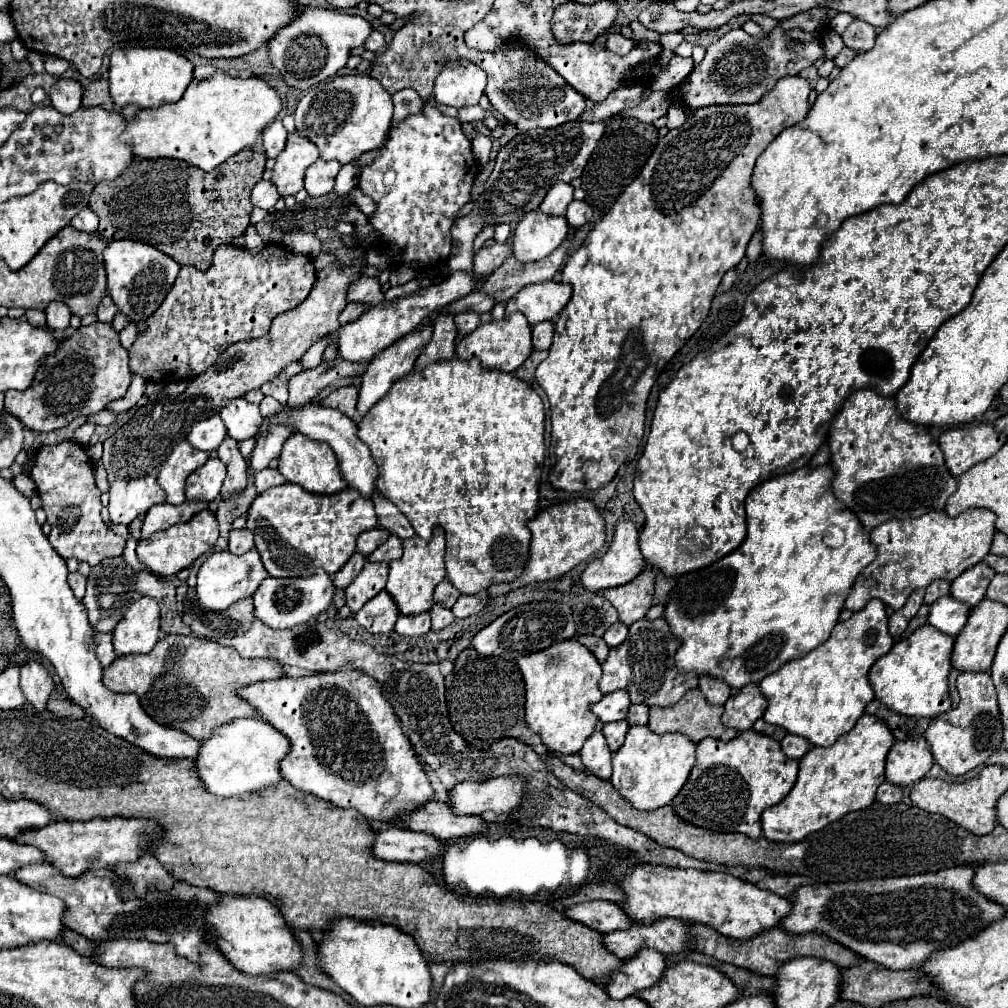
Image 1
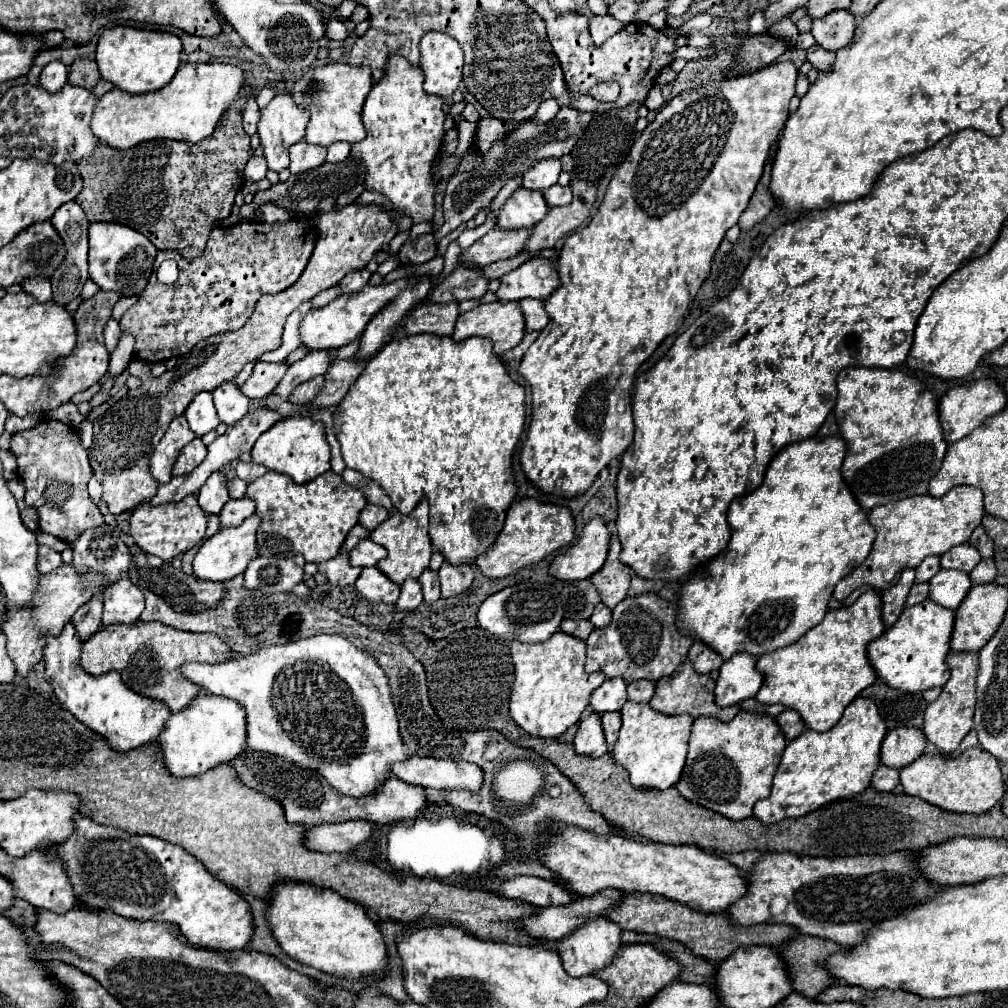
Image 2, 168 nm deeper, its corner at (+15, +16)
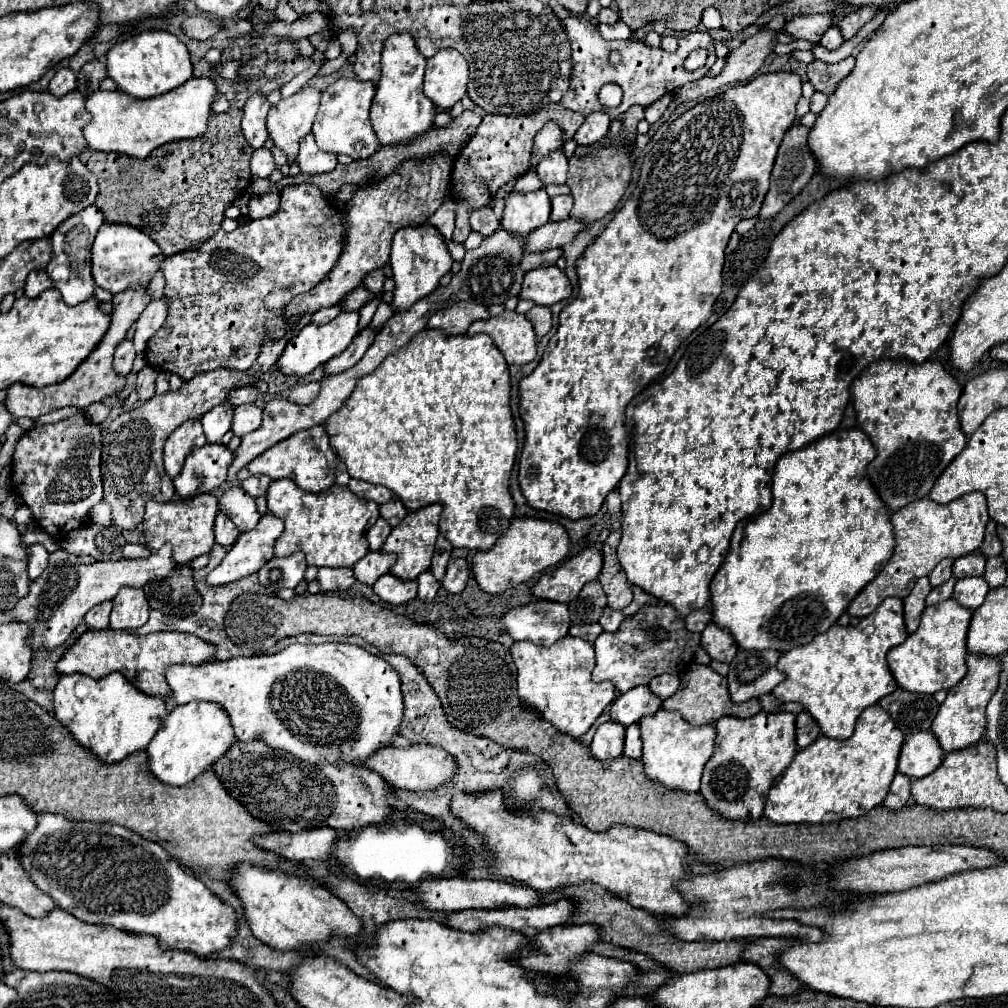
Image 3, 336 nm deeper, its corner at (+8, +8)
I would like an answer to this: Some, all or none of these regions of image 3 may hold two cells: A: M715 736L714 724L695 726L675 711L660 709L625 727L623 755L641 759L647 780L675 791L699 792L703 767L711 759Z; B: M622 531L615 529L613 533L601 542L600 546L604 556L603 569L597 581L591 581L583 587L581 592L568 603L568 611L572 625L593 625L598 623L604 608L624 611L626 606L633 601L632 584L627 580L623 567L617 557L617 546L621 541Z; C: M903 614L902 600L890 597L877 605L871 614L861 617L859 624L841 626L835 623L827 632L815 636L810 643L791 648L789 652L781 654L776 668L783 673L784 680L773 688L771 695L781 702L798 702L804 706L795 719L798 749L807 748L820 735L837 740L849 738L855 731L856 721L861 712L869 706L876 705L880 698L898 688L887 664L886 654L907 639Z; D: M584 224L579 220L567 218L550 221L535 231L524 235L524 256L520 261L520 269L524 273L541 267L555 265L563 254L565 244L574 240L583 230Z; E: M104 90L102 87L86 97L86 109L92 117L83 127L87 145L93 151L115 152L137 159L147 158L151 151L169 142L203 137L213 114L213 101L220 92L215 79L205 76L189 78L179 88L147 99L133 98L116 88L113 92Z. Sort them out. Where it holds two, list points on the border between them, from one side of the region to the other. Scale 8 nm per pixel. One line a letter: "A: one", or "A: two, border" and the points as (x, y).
A: two, border (638, 723), (641, 740), (640, 758)
B: two, border (597, 581), (600, 583), (608, 606)
C: two, border (804, 708), (817, 724), (821, 734)
D: two, border (562, 248), (555, 247), (524, 255)
E: one

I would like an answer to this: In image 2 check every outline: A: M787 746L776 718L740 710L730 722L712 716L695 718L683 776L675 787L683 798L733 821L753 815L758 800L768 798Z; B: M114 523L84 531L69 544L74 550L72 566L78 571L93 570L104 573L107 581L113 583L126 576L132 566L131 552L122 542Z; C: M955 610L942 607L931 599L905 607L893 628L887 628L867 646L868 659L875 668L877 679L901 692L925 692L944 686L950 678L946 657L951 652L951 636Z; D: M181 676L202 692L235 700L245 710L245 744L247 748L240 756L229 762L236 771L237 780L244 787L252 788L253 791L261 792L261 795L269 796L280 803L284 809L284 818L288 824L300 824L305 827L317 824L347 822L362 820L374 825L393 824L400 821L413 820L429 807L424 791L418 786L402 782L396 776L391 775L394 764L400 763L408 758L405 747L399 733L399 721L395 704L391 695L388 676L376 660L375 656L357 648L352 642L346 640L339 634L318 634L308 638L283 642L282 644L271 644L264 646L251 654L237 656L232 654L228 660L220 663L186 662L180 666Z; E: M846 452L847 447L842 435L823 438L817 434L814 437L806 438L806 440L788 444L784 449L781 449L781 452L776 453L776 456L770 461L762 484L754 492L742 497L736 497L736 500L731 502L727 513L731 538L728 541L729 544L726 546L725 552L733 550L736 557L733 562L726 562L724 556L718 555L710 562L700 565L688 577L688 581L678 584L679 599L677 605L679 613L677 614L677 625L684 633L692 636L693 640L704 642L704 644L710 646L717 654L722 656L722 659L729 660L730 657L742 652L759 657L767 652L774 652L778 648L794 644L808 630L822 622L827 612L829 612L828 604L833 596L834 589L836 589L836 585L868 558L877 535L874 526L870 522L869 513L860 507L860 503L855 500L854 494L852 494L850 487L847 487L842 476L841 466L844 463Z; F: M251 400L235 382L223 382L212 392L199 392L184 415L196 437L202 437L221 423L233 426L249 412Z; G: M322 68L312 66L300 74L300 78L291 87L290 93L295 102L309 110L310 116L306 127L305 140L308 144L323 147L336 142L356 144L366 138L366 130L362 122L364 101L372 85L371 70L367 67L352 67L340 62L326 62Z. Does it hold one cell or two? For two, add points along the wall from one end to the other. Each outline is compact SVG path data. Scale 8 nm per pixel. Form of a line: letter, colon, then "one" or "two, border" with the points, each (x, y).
A: one
B: one
C: one
D: two, border (247, 747), (286, 757), (313, 769), (338, 791), (353, 797), (374, 791), (391, 775)
E: one
F: two, border (211, 392), (213, 406), (220, 421)
G: one

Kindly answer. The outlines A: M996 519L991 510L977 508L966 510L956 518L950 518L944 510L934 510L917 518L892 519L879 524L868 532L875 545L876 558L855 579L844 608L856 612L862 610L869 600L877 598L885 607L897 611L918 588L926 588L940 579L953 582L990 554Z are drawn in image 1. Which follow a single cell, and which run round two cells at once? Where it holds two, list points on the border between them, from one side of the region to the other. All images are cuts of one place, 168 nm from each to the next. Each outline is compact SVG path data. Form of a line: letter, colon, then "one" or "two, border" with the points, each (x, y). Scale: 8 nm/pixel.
A: one

